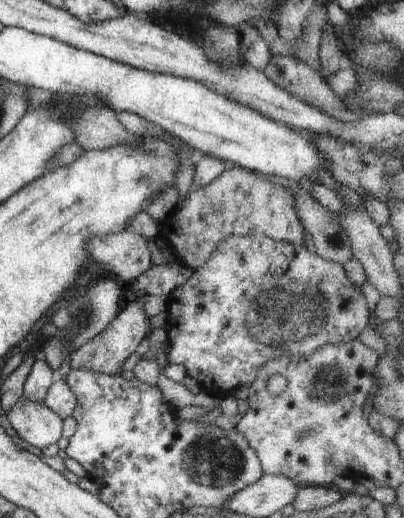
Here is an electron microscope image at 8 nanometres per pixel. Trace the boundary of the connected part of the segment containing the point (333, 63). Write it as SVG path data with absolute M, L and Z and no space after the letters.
M331 20L322 29L322 38L320 41L319 57L321 61L322 79L341 71L349 63L345 60L343 51L341 51L341 39L337 37L335 29L331 27Z

